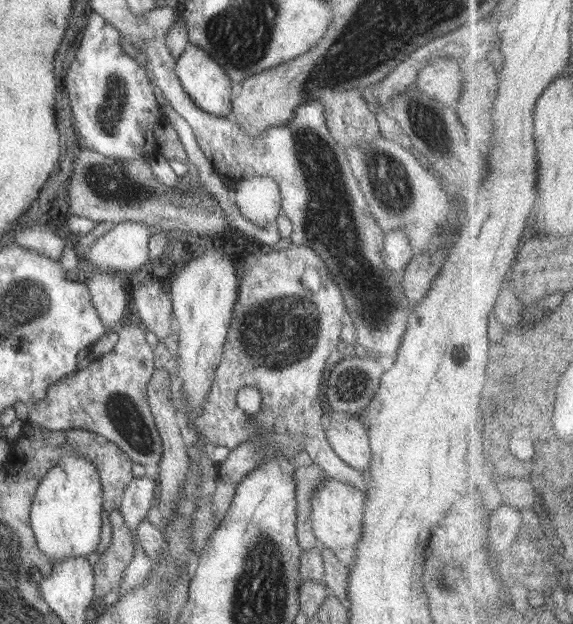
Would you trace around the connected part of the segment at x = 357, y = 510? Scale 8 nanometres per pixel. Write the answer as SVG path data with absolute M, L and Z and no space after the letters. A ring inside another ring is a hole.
M326 478L312 494L310 521L320 544L334 551L334 555L348 566L355 562L357 543L363 530L365 493L350 484Z

